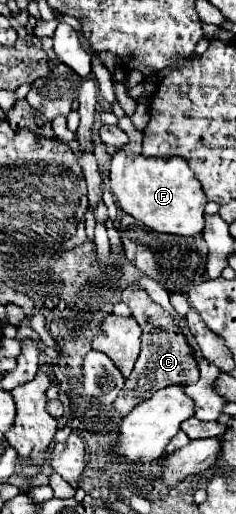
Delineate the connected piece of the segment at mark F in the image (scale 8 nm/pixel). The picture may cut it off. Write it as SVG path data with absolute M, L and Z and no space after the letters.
M119 149L109 165L111 191L119 207L157 233L193 237L203 231L205 191L183 157L143 157Z

